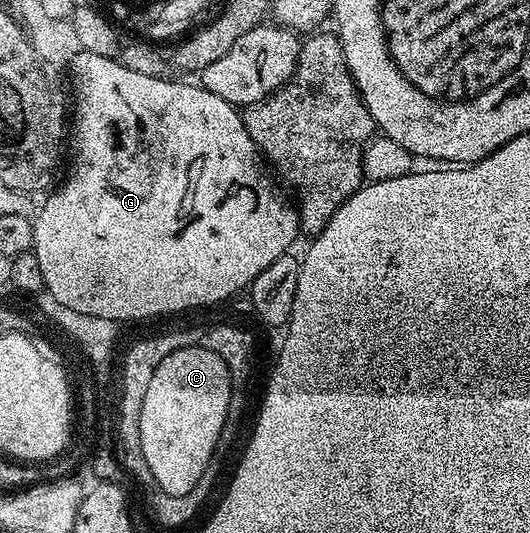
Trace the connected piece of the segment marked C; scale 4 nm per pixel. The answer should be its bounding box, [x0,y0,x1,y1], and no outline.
[141,346,231,493]

